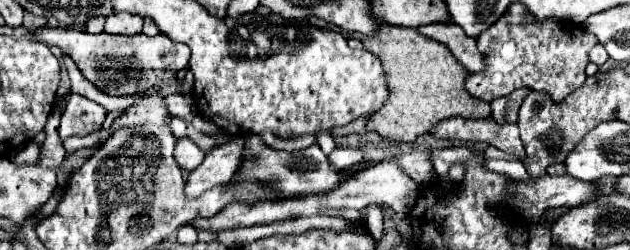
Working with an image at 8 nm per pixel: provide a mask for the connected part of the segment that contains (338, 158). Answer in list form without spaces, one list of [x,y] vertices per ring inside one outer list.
[[[347,147],[347,149],[335,149],[331,155],[329,155],[329,163],[335,167],[335,169],[349,169],[357,163],[361,163],[363,155],[359,149],[353,149],[353,147]]]

